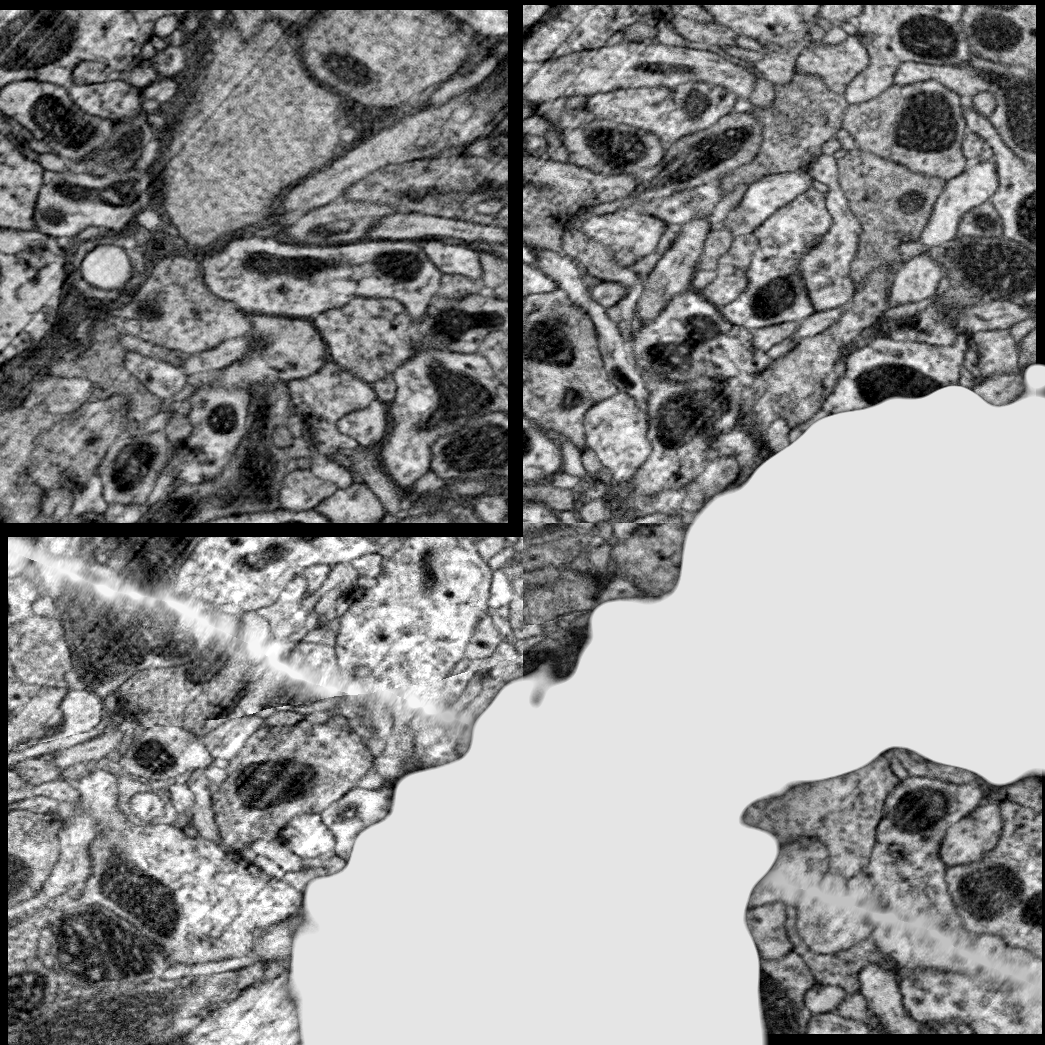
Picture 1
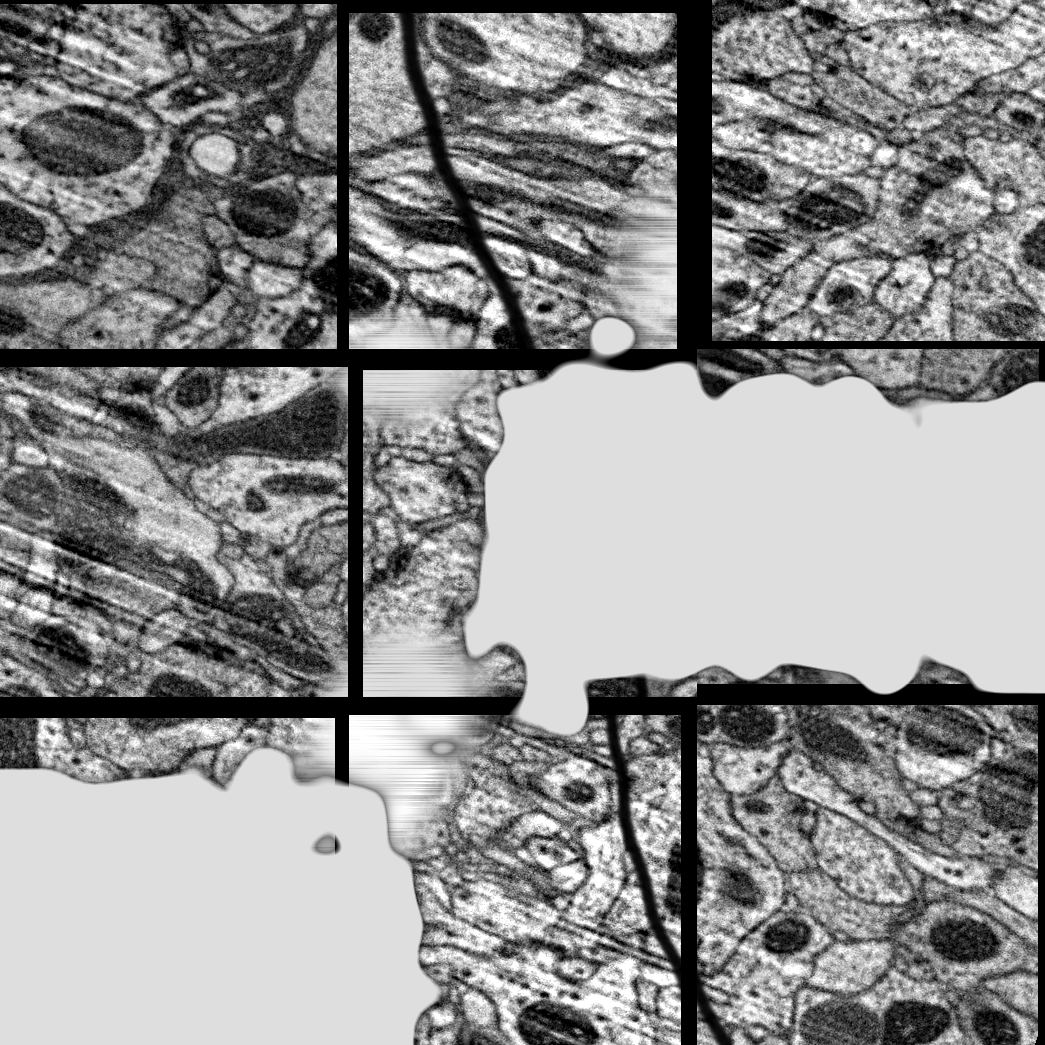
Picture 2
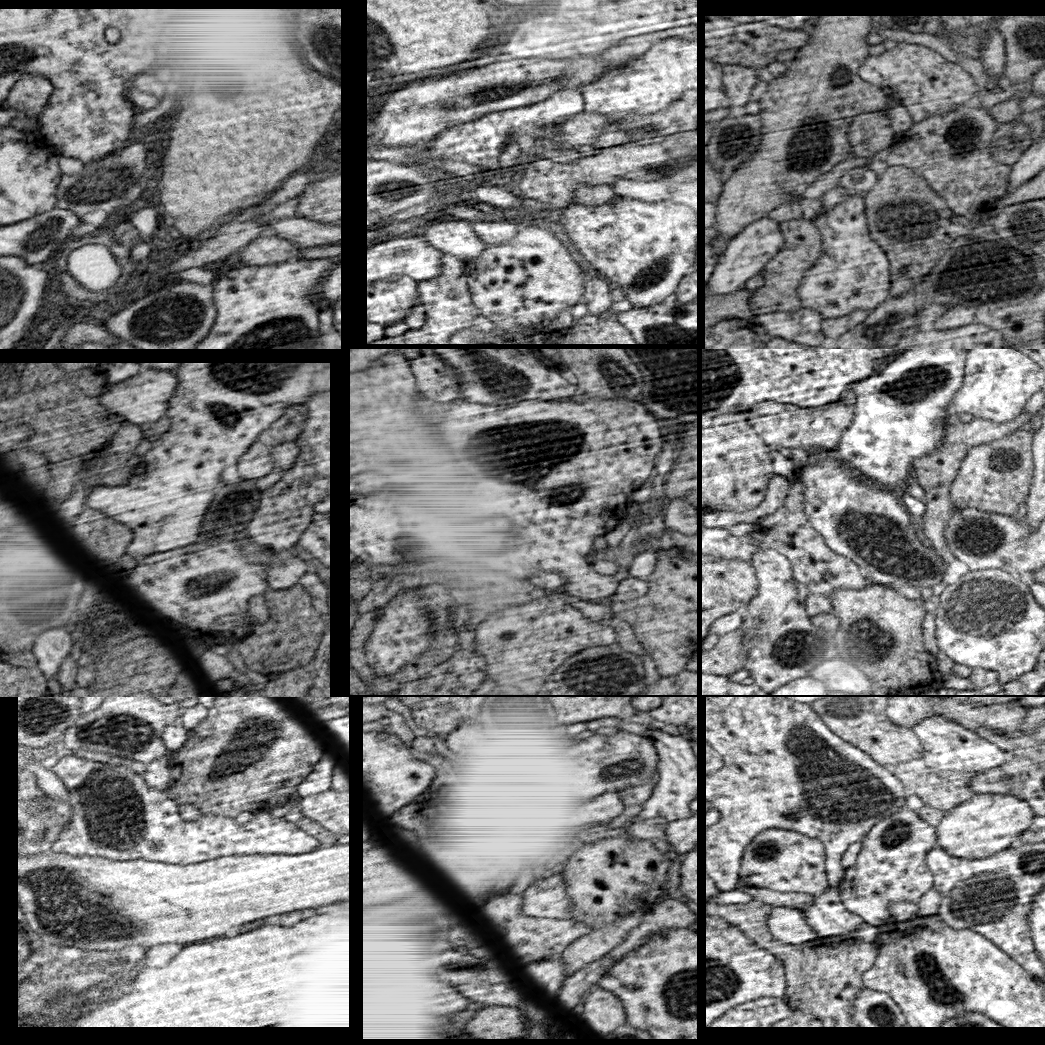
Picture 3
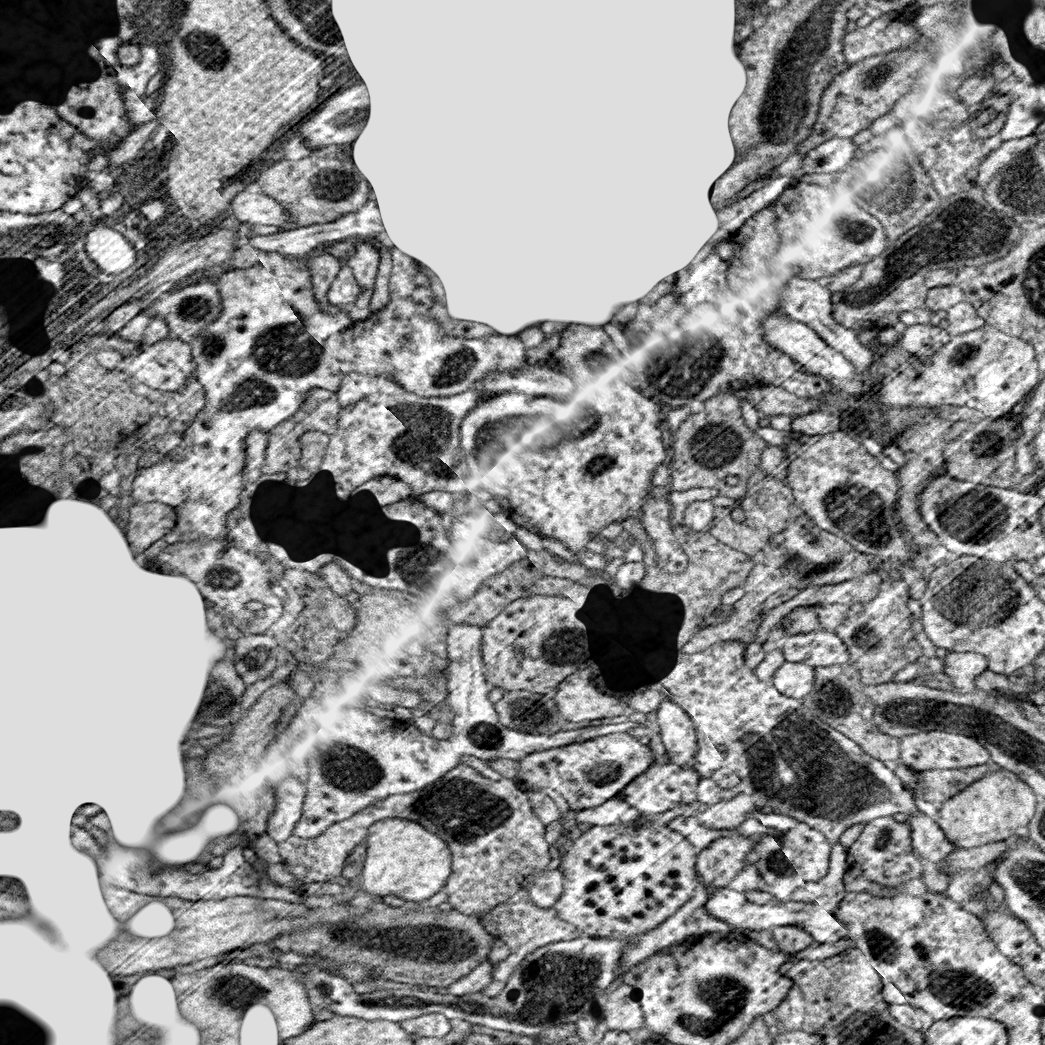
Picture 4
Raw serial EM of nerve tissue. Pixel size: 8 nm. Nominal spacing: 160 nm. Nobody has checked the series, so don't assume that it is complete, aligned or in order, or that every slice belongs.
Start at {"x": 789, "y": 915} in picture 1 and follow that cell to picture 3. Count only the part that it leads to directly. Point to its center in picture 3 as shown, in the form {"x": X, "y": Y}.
{"x": 823, "y": 977}

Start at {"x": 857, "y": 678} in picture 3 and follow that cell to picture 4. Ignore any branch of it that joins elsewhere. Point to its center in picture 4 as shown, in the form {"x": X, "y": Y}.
{"x": 816, "y": 649}

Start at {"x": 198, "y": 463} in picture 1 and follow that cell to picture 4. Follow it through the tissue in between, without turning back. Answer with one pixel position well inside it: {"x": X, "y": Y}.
{"x": 281, "y": 327}

